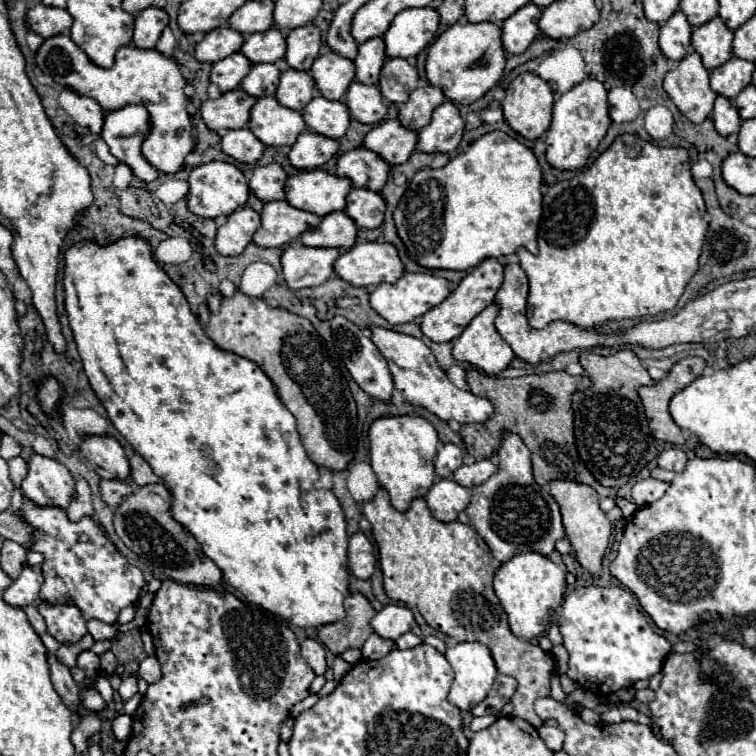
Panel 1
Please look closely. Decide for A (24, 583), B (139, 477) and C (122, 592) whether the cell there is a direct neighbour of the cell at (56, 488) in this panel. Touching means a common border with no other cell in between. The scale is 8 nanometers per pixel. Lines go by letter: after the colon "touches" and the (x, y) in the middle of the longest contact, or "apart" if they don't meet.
A: apart
B: apart
C: touches (45, 506)

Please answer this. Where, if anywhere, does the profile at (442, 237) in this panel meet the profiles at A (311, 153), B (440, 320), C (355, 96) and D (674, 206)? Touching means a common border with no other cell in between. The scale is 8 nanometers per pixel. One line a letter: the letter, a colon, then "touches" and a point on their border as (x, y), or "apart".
A: apart
B: touches (482, 261)
C: apart
D: touches (537, 228)

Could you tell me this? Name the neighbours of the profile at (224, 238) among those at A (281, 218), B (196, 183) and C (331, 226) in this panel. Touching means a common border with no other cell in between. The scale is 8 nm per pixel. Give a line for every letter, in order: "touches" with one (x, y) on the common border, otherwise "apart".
A: touches (257, 228)
B: touches (236, 209)
C: apart

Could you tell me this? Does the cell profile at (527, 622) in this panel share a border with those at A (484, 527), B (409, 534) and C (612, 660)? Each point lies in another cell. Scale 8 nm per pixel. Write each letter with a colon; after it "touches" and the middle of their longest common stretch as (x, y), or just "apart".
A: touches (524, 552)
B: touches (503, 608)
C: touches (563, 599)

